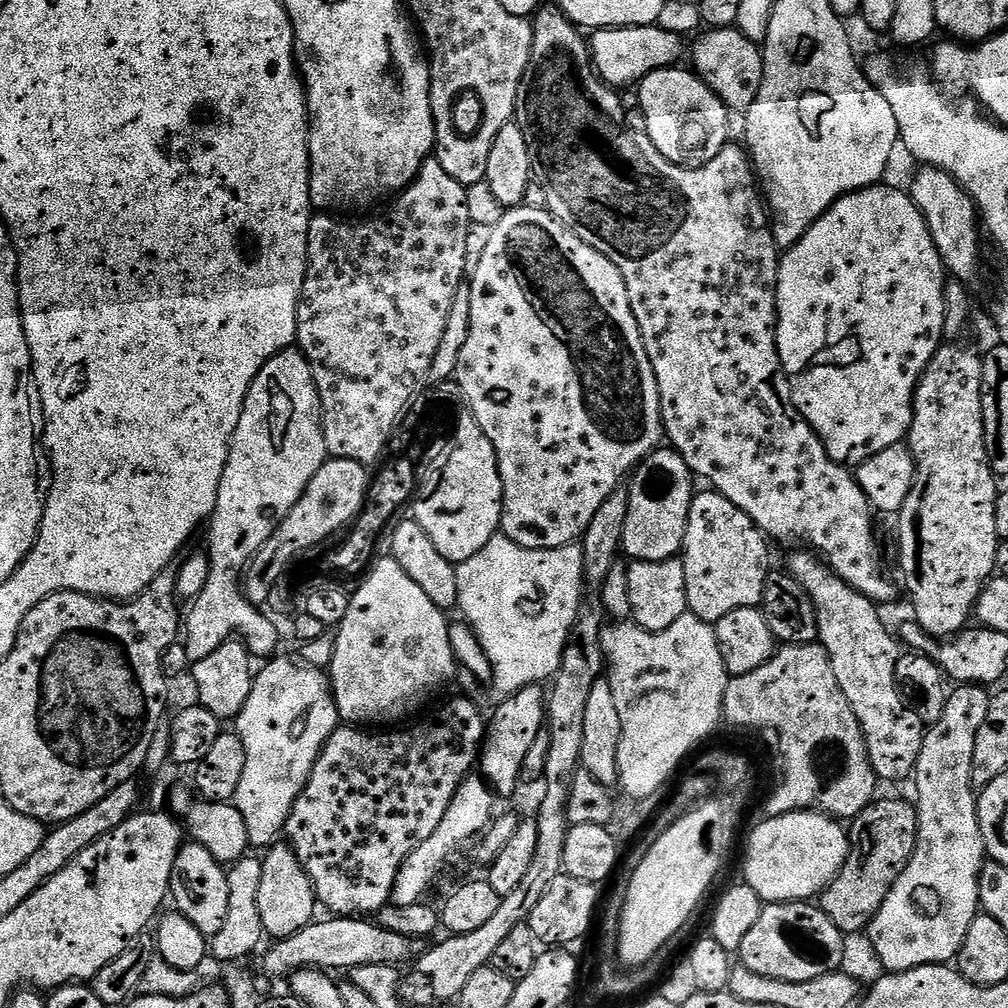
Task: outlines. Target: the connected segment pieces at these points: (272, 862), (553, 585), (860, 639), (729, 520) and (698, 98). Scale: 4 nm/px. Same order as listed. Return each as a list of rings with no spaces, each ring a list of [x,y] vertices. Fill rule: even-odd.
[[[277,842],[262,856],[262,886],[258,886],[258,914],[262,918],[265,937],[273,941],[290,938],[317,919],[318,901],[310,878],[298,862],[295,850],[287,842]]]
[[[497,534],[474,554],[474,558],[466,558],[466,562],[456,565],[456,577],[459,615],[472,628],[493,667],[491,691],[503,698],[531,684],[551,681],[560,669],[568,635],[586,600],[583,547],[574,543],[561,548],[523,548],[503,534]]]
[[[808,550],[793,552],[796,553],[788,560],[787,571],[791,572],[792,577],[801,584],[812,600],[818,618],[818,643],[828,651],[834,678],[838,678],[838,686],[842,686],[842,694],[846,694],[846,702],[850,702],[858,718],[868,747],[870,766],[881,781],[904,780],[907,776],[909,779],[916,770],[926,726],[918,718],[918,714],[914,714],[914,710],[908,708],[896,685],[896,659],[902,654],[897,637],[893,633],[891,636],[887,626],[880,621],[881,609],[873,604],[870,598],[854,590],[842,578],[838,578],[838,574],[833,572],[819,555]]]
[[[697,491],[692,497],[688,525],[684,535],[682,559],[686,570],[688,611],[705,620],[707,624],[714,626],[722,618],[726,618],[726,614],[731,614],[733,610],[760,608],[762,590],[770,571],[770,565],[768,565],[770,544],[753,520],[742,510],[738,510],[738,506],[734,506],[734,502],[727,500],[720,492],[707,491]]]
[[[680,66],[663,68],[651,72],[645,80],[641,80],[638,85],[640,108],[644,111],[644,128],[652,139],[651,147],[655,151],[669,164],[680,164],[684,168],[701,168],[729,143],[730,110],[695,71],[683,72],[682,69]]]

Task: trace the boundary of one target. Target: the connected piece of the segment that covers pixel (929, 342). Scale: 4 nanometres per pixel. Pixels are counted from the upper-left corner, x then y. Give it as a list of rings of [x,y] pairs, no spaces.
[[[881,182],[874,184],[870,188],[859,188],[856,192],[850,192],[847,196],[841,196],[826,210],[826,214],[822,214],[818,218],[818,222],[814,222],[814,226],[810,226],[810,230],[806,230],[806,234],[802,234],[802,238],[793,248],[787,249],[780,258],[780,273],[778,274],[778,282],[776,283],[776,345],[778,346],[778,354],[780,355],[780,364],[784,367],[784,372],[788,375],[790,382],[790,390],[794,398],[794,406],[802,414],[802,418],[806,418],[806,422],[818,434],[818,438],[824,444],[825,450],[830,454],[830,458],[834,462],[845,466],[855,466],[866,462],[866,458],[874,458],[874,454],[886,450],[886,446],[894,446],[901,443],[908,435],[908,428],[912,424],[912,399],[916,393],[916,387],[920,381],[920,375],[926,370],[926,366],[930,362],[930,358],[934,358],[934,354],[939,350],[944,335],[944,319],[946,318],[946,302],[944,301],[944,285],[946,283],[946,269],[942,258],[938,254],[938,250],[934,246],[934,238],[930,234],[930,230],[926,226],[926,218],[918,210],[918,206],[913,202],[911,195],[907,191],[899,192],[896,188],[887,188],[887,183]]]

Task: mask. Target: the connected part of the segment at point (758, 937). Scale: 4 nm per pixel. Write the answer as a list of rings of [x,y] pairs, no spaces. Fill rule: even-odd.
[[[789,902],[768,904],[761,907],[758,922],[742,938],[738,953],[739,963],[754,974],[774,978],[782,982],[810,982],[822,978],[822,974],[842,969],[842,946],[845,933],[830,922],[822,909],[812,902]]]

